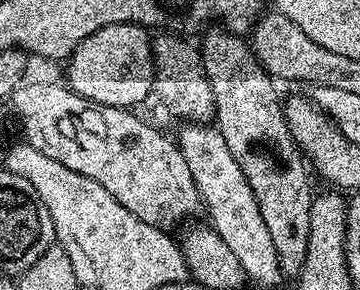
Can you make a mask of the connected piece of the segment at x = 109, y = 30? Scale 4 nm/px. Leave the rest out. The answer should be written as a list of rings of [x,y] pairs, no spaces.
[[[139,22],[110,24],[86,36],[66,61],[66,87],[81,98],[110,108],[132,109],[155,87],[153,40]]]

